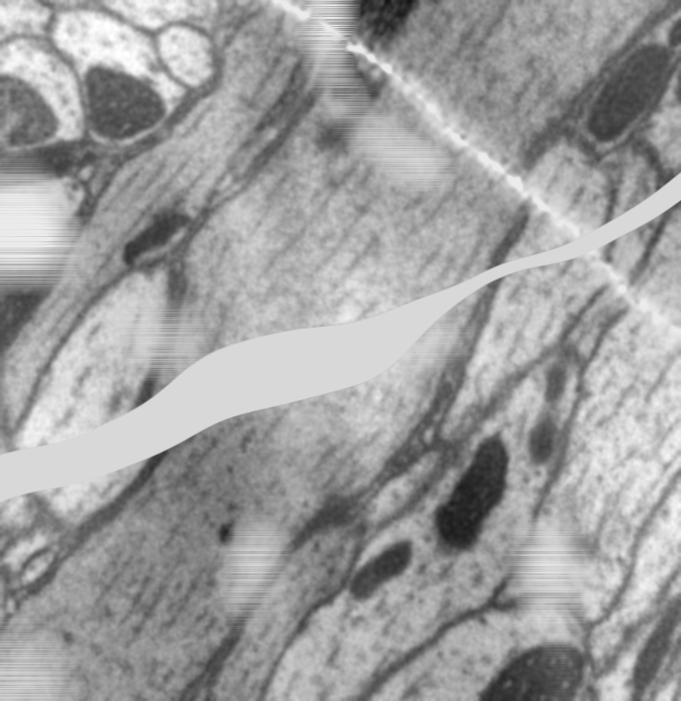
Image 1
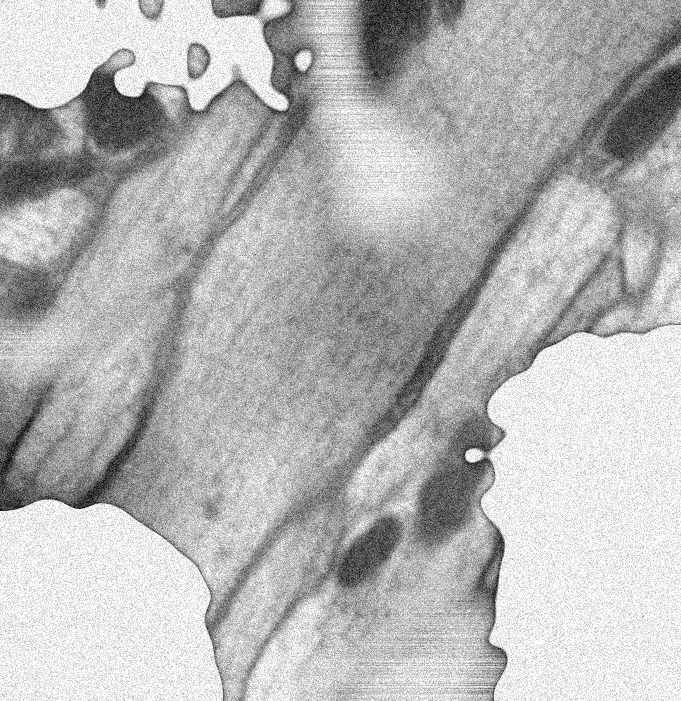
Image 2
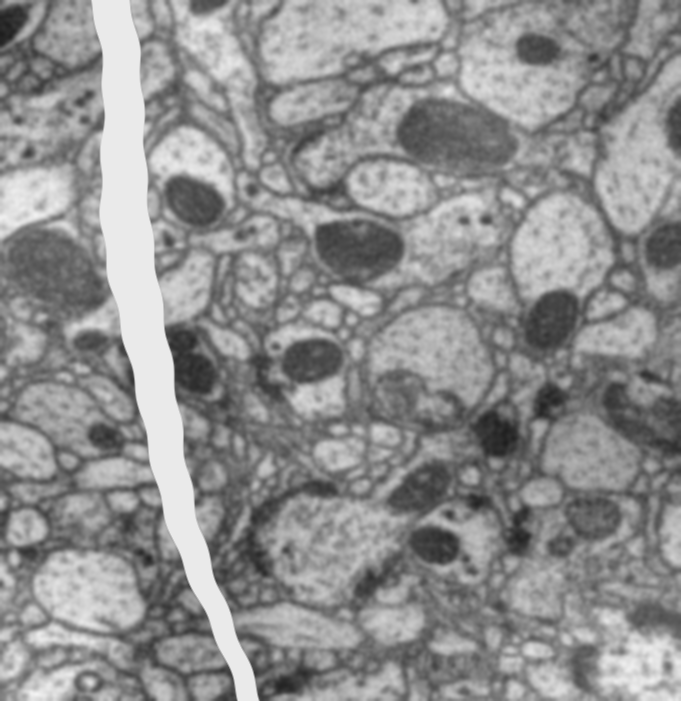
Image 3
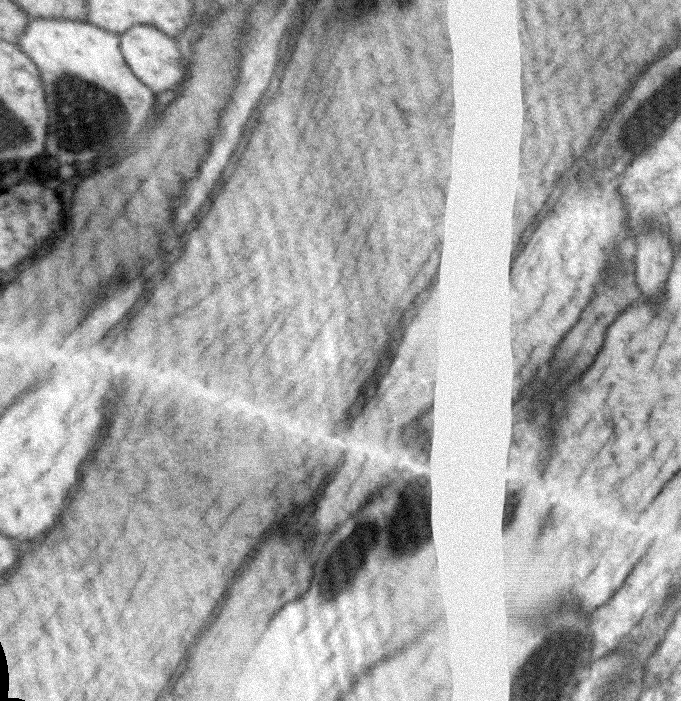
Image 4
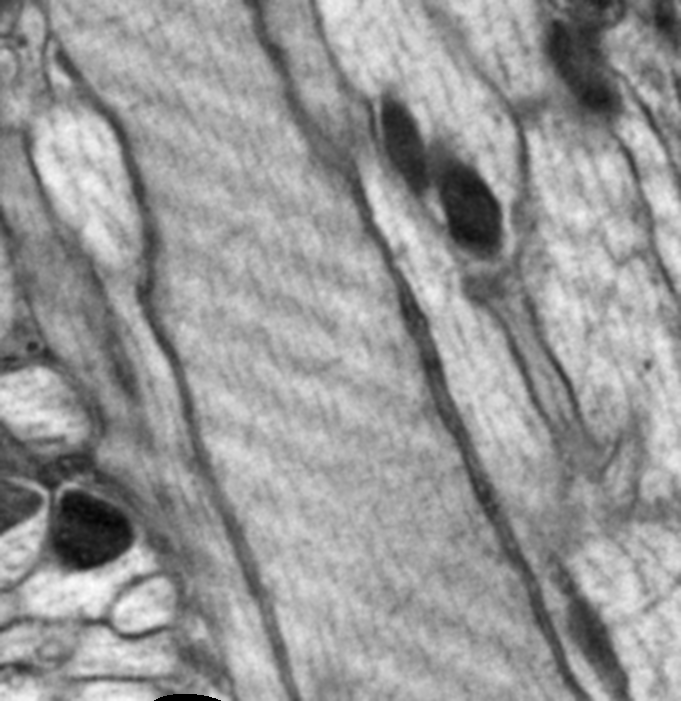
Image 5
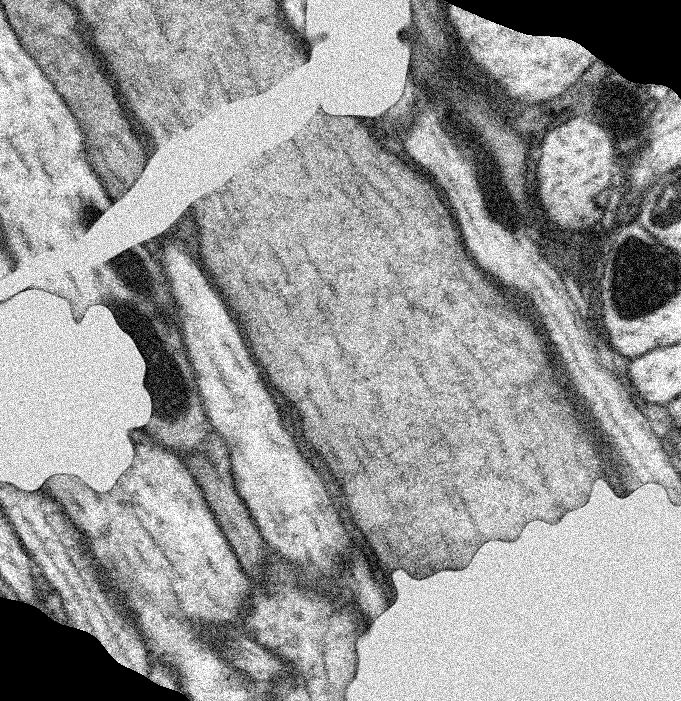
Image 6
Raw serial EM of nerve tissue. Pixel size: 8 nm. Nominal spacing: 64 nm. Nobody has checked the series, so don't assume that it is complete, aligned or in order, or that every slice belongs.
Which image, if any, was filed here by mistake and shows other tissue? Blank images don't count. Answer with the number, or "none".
3

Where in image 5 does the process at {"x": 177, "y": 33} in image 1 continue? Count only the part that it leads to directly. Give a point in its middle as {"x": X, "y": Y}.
{"x": 151, "y": 602}

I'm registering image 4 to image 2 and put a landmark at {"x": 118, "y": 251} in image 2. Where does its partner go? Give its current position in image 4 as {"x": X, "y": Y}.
{"x": 75, "y": 248}

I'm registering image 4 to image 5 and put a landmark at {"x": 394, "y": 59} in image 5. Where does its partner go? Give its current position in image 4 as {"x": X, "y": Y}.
{"x": 317, "y": 650}

